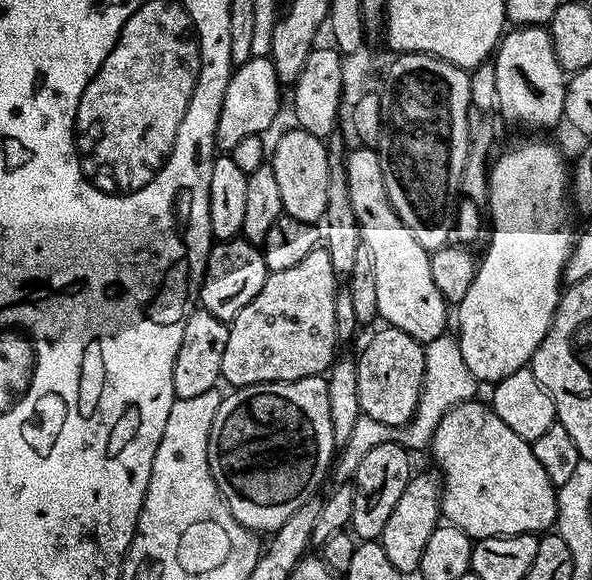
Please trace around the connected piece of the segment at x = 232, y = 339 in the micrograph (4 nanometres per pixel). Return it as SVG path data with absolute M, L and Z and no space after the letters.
M316 247L293 267L270 272L269 277L263 283L263 291L259 291L259 295L255 295L255 299L251 299L251 303L247 303L247 307L243 307L243 311L239 311L239 315L235 315L235 319L228 322L227 351L223 351L223 367L221 368L224 384L229 384L229 387L240 387L242 385L262 385L272 381L294 381L304 377L322 376L335 360L333 352L338 352L339 349L337 332L335 331L335 295L338 288L339 278L335 271L332 270L331 255L324 247Z

